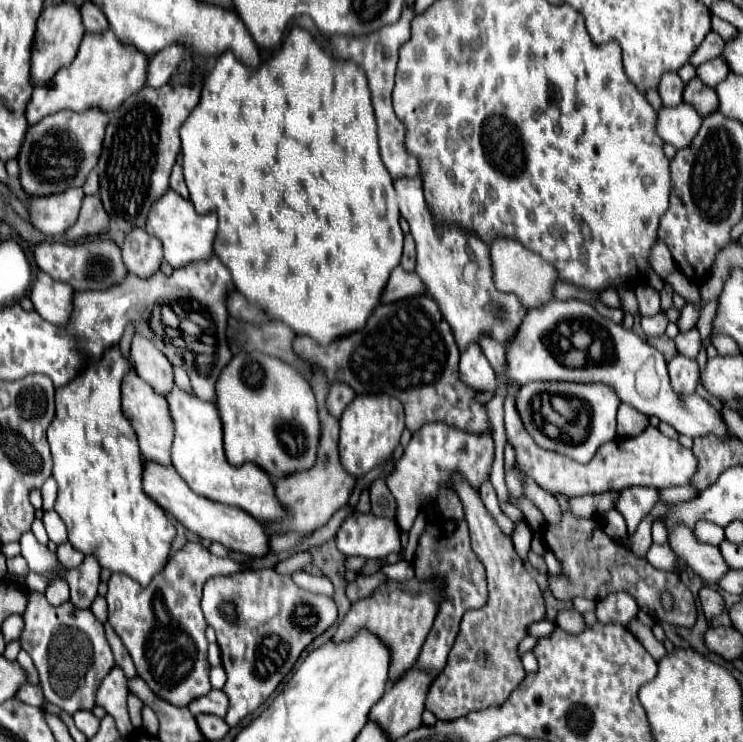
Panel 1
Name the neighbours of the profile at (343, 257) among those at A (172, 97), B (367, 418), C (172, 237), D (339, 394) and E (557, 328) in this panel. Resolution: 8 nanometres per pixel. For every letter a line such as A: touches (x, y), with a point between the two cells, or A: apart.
A: touches (188, 116)
B: apart
C: touches (206, 213)
D: apart
E: apart

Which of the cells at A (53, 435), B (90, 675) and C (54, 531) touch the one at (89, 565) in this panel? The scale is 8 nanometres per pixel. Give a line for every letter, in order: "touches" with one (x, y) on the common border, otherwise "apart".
A: touches (95, 559)
B: touches (78, 606)
C: apart

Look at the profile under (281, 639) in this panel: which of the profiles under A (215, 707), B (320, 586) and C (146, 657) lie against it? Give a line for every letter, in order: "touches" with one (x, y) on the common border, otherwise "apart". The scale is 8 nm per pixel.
A: touches (228, 702)
B: touches (308, 590)
C: touches (203, 588)

